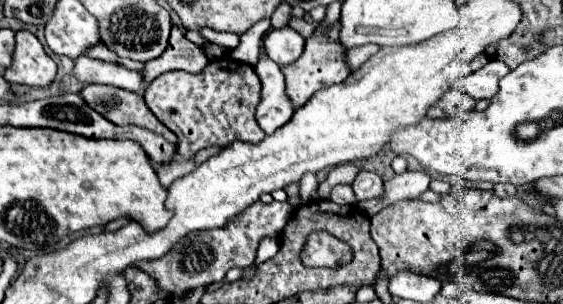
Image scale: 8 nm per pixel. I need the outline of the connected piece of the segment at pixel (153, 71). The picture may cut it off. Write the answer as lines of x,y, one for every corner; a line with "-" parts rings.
174,26
166,52
158,56
158,60
146,62
142,76
144,76
144,82
150,84
154,78
158,78
164,72
182,70
182,72
196,74
196,72
202,72
206,64
208,64
208,56
196,44
186,40
184,34

